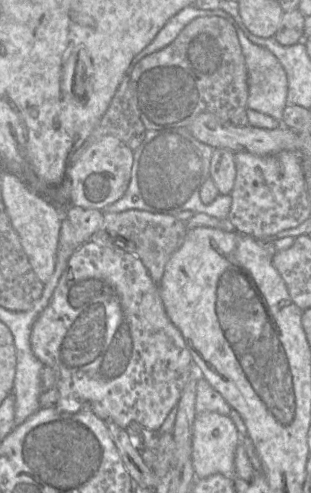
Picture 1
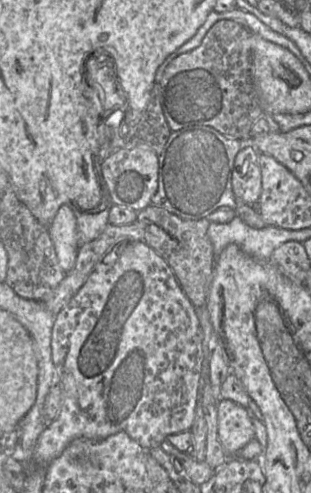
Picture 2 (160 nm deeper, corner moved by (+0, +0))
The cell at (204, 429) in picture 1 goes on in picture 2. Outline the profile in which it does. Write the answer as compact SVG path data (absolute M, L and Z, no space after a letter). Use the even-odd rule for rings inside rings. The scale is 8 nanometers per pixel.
M221 399L218 404L218 438L227 457L235 457L254 437L255 428L247 410L231 400Z

